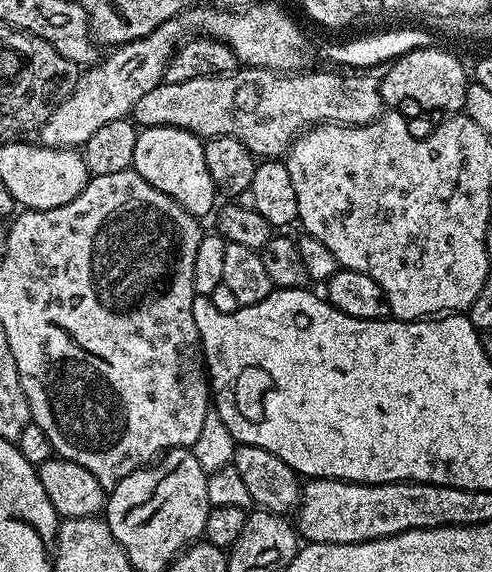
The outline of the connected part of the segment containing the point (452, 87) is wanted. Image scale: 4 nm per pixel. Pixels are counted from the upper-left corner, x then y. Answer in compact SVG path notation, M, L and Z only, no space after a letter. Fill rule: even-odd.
M438 45L416 48L391 62L384 72L386 76L381 76L378 88L383 104L389 110L413 117L421 111L458 113L466 106L468 67L465 67L452 52L441 51Z

